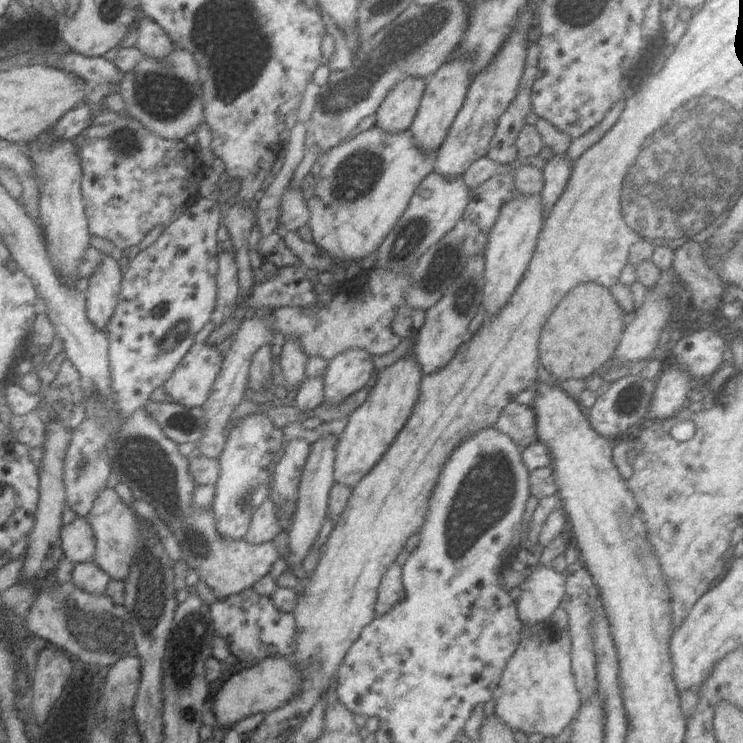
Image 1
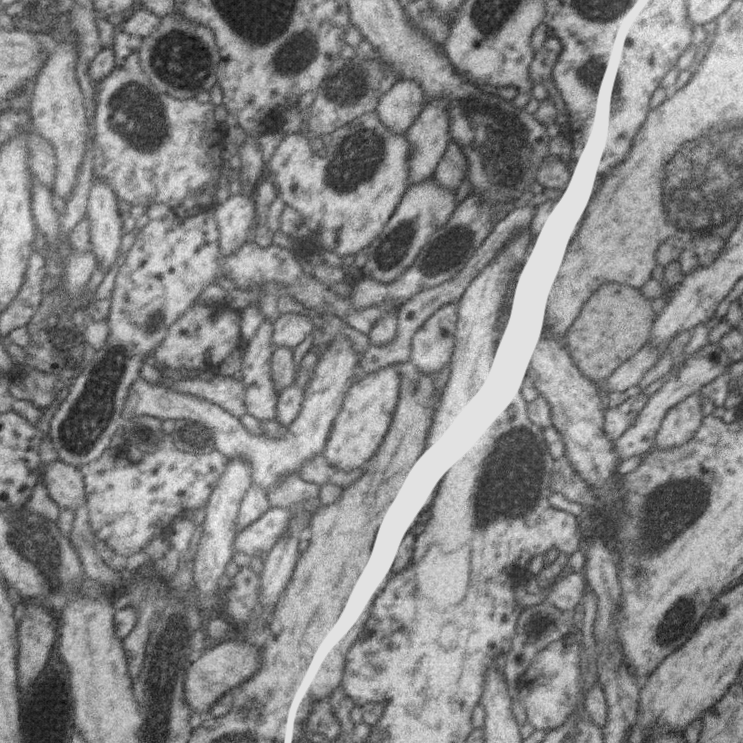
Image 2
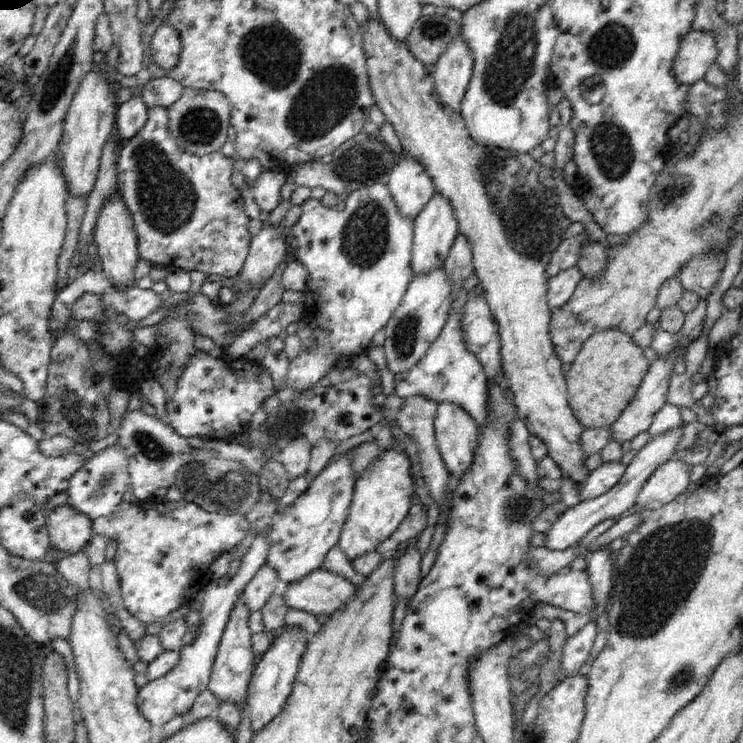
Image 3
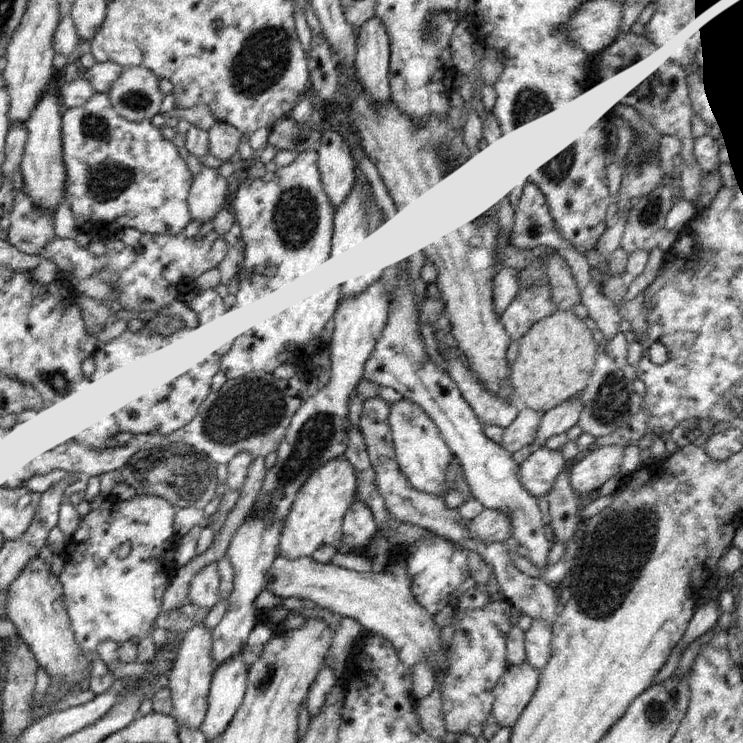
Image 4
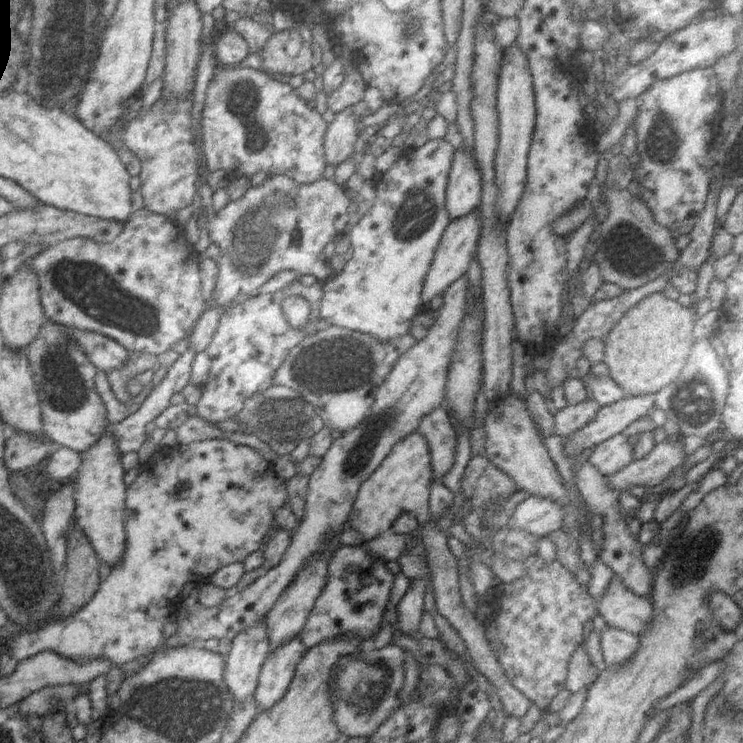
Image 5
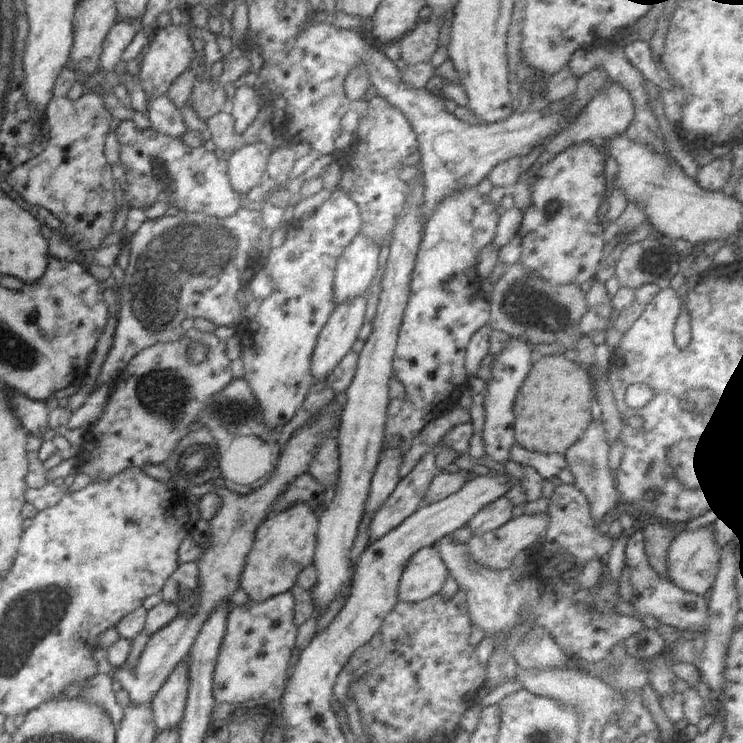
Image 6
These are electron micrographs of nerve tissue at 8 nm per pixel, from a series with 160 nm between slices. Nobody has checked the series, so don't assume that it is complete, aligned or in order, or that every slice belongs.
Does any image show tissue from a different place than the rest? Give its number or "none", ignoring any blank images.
none

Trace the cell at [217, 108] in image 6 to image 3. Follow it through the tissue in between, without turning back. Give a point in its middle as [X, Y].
[200, 123]

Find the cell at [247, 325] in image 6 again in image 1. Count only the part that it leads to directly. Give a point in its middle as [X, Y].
[366, 186]

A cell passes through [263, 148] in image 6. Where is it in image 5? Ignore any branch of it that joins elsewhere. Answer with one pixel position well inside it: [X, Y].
[342, 138]

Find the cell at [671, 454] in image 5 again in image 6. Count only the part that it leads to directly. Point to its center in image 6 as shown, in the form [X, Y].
[497, 549]

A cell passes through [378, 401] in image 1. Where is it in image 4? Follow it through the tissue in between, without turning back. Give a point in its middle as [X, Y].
[315, 522]

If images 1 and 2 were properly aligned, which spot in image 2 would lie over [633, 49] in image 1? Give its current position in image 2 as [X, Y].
[661, 46]

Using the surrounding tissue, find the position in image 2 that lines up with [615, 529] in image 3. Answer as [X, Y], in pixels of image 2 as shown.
[615, 483]

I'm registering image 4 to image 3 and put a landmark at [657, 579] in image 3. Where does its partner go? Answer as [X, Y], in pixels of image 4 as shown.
[614, 551]

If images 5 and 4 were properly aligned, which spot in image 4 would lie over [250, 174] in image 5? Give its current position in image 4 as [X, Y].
[122, 213]

